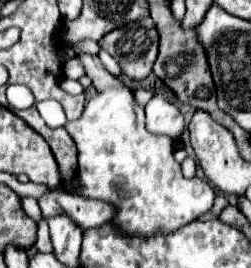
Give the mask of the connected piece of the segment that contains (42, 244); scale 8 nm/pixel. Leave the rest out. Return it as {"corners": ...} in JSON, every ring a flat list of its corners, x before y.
{"corners":[[41,220,39,222,39,240,35,244,39,250,45,250,45,252,51,252,51,240,49,240,49,228,47,228,47,222]]}

